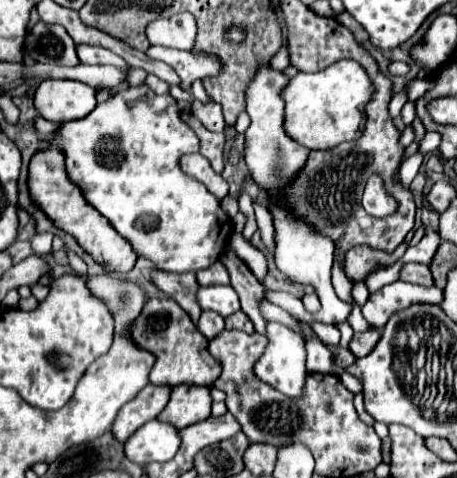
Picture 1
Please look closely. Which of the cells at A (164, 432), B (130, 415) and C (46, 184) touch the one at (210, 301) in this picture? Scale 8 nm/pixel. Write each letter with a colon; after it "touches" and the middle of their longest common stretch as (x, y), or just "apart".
A: apart
B: apart
C: apart

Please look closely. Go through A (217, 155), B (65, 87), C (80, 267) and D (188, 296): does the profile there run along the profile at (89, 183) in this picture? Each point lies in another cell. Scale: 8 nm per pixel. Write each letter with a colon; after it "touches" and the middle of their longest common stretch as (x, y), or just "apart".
A: touches (191, 129)
B: touches (78, 118)
C: apart
D: touches (175, 272)

